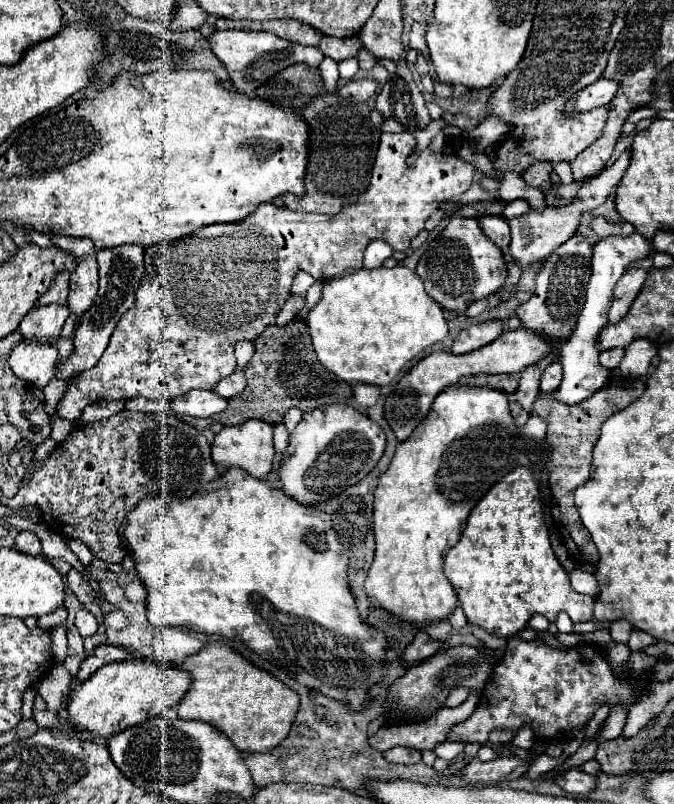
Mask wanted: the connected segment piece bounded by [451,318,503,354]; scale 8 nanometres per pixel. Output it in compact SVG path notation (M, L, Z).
M497 318L473 324L473 326L461 330L461 334L455 338L455 342L451 346L451 352L455 352L455 354L473 352L473 350L483 348L489 342L493 342L501 332L503 332L503 320L497 320Z

